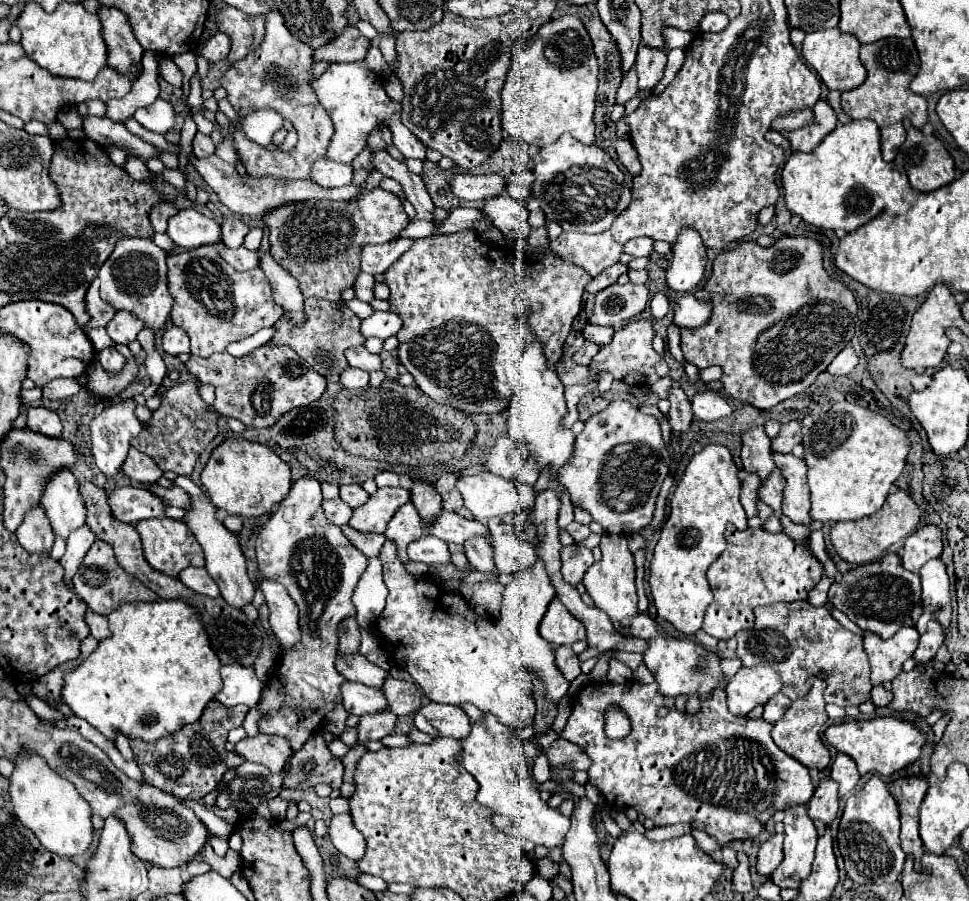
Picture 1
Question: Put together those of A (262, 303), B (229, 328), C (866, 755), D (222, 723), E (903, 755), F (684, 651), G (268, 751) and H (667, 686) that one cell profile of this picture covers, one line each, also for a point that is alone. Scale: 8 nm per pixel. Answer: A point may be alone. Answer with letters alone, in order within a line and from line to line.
A B
C E
D
F H
G

